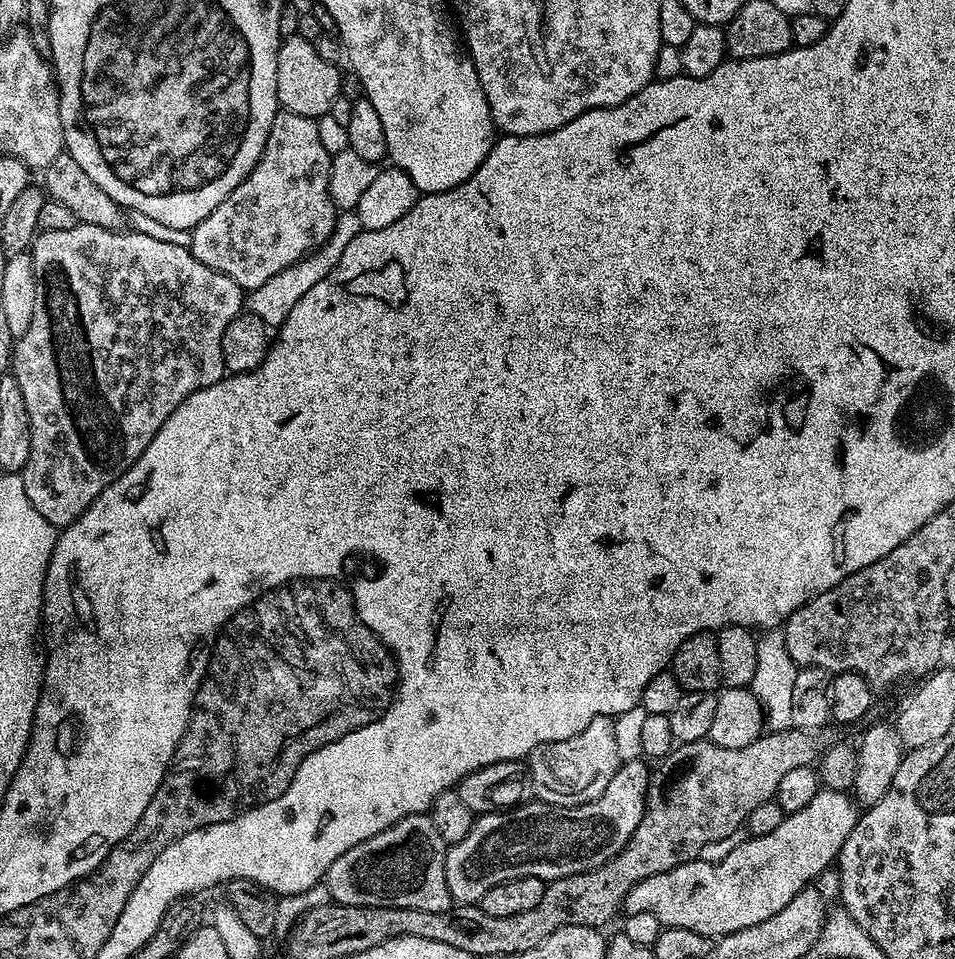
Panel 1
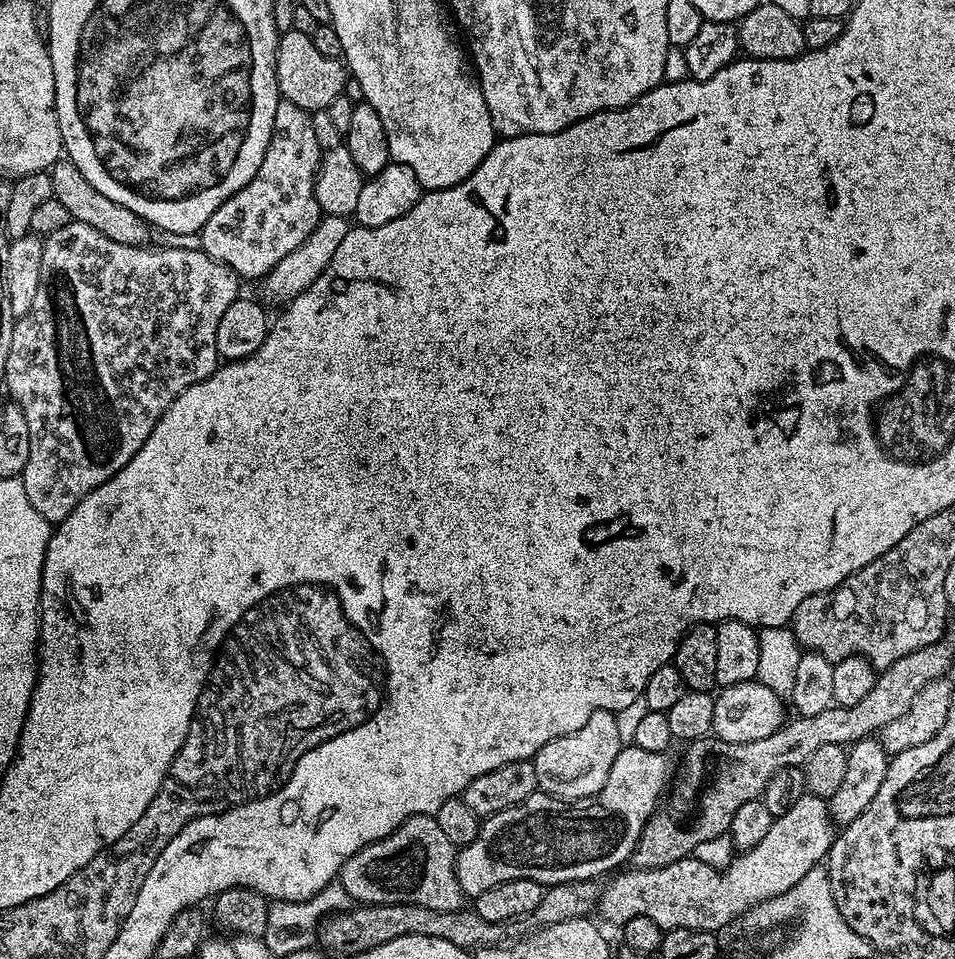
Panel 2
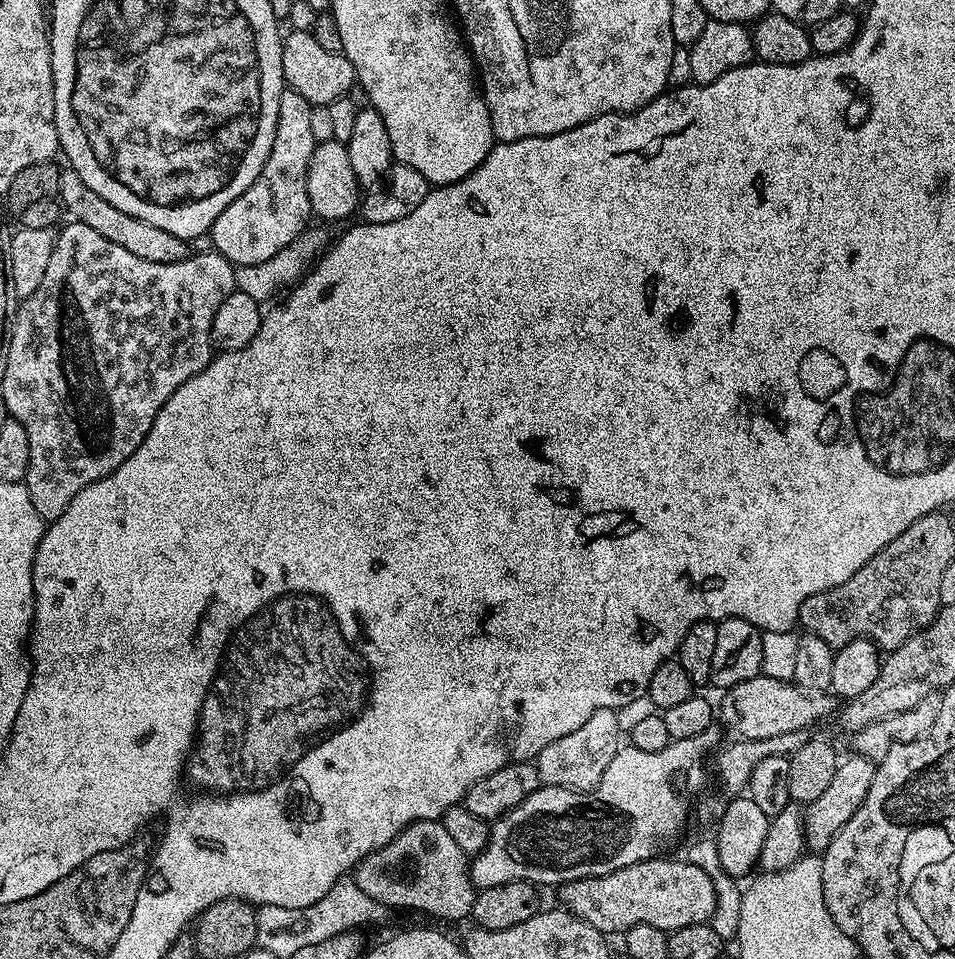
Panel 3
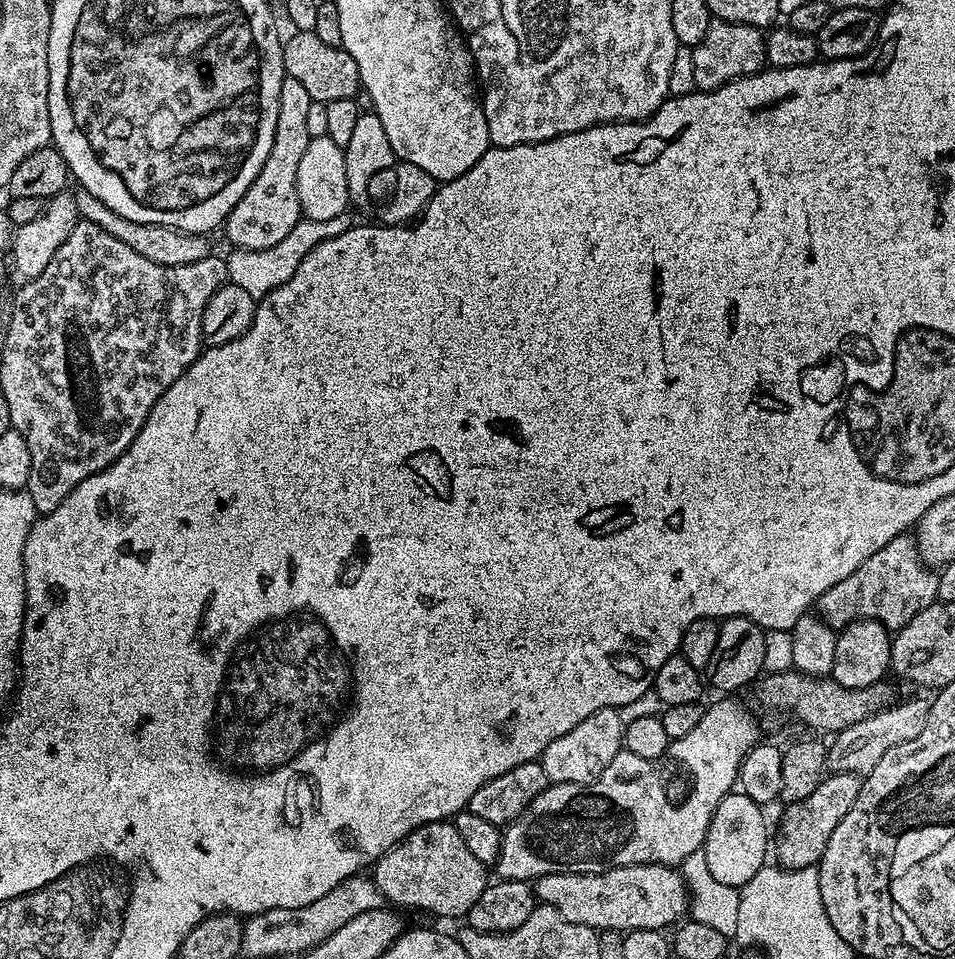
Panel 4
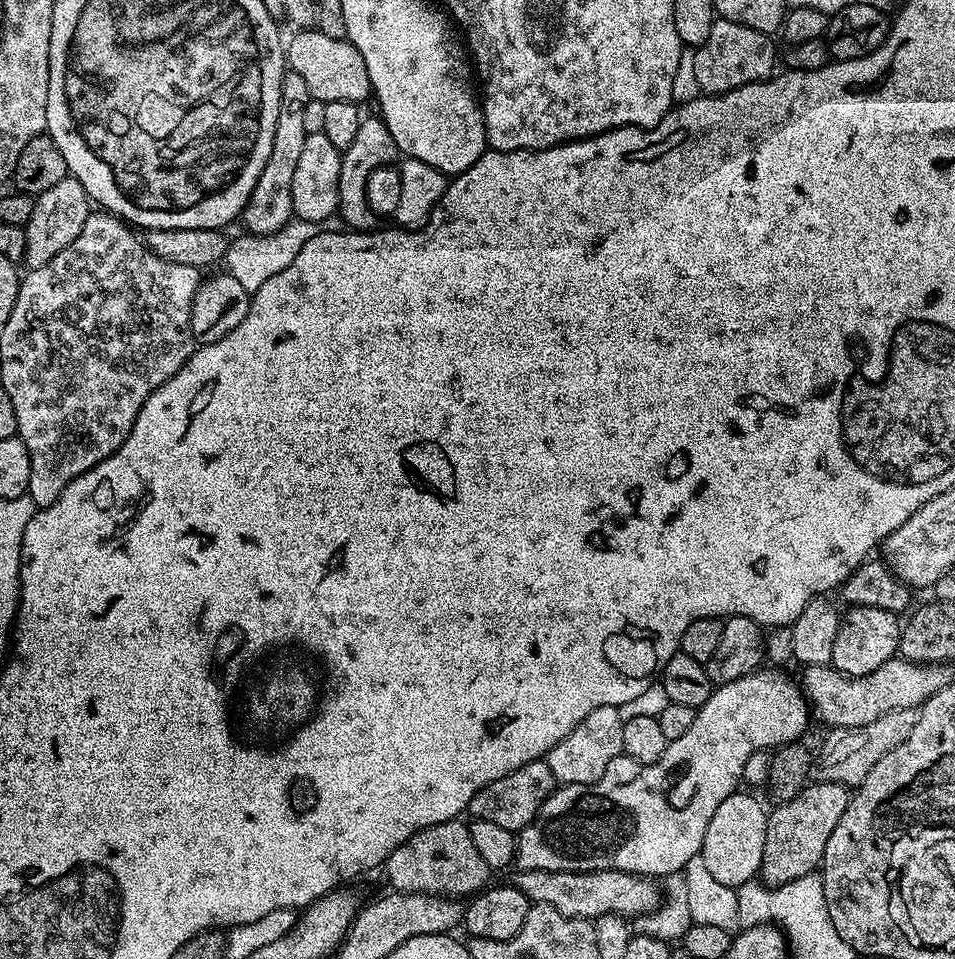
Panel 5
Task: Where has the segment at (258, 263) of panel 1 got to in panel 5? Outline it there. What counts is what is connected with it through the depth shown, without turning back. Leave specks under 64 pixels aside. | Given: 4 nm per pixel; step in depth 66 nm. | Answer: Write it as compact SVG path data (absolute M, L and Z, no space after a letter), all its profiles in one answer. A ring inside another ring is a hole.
M285 71L280 83L280 105L278 106L278 122L274 126L274 142L270 146L270 158L266 158L266 166L262 166L262 174L258 174L258 182L250 194L242 213L243 231L262 236L274 234L293 219L292 195L290 186L294 182L294 170L298 166L298 157L302 154L302 145L306 143L308 131L304 125L306 102L312 100L310 90L306 90L306 81L302 74Z

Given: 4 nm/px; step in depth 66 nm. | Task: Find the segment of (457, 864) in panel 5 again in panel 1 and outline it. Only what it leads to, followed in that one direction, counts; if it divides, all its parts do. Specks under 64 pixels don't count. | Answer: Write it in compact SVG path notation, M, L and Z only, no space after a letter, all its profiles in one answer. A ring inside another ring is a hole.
M431 815L407 816L382 830L382 834L374 834L374 838L366 838L366 842L358 842L358 846L346 850L346 854L342 854L342 858L337 858L334 866L330 866L323 883L328 885L331 899L346 906L406 906L410 910L441 912L454 904L446 886L445 851L444 839L438 830L434 830Z

